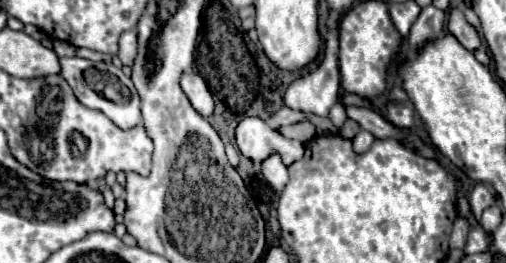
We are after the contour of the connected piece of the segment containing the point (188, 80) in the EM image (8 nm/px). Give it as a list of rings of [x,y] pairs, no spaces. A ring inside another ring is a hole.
[[[186,71],[180,79],[180,87],[184,89],[184,93],[188,95],[190,103],[194,105],[194,109],[204,115],[204,117],[210,117],[212,111],[214,111],[214,101],[212,101],[212,95],[208,91],[208,85],[206,81],[196,73],[196,71]]]

